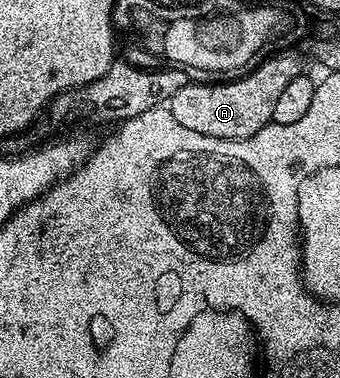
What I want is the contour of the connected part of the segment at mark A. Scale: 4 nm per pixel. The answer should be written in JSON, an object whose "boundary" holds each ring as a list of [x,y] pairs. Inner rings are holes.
{"boundary":[[[275,54],[265,57],[255,68],[232,81],[193,81],[186,84],[168,99],[166,109],[178,124],[182,124],[182,128],[202,132],[202,136],[252,139],[272,121],[278,95],[290,85],[290,80],[302,73],[302,66],[294,55]]]}

